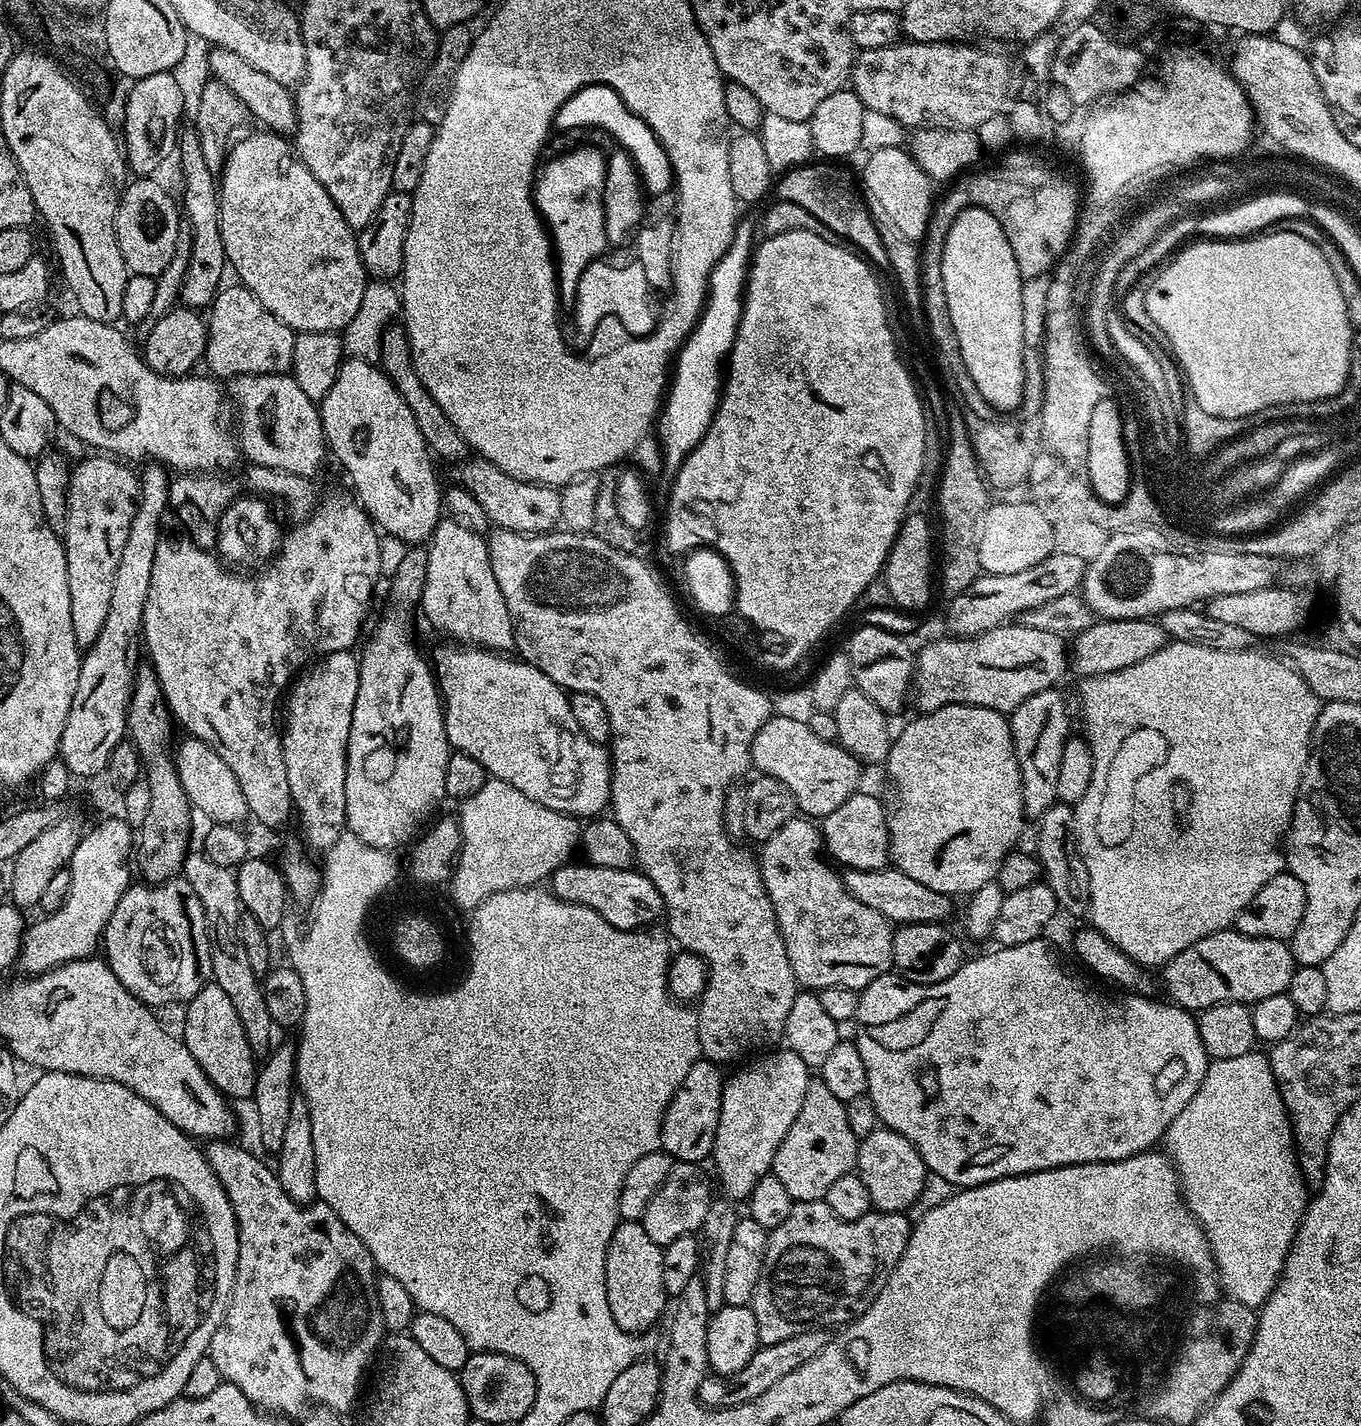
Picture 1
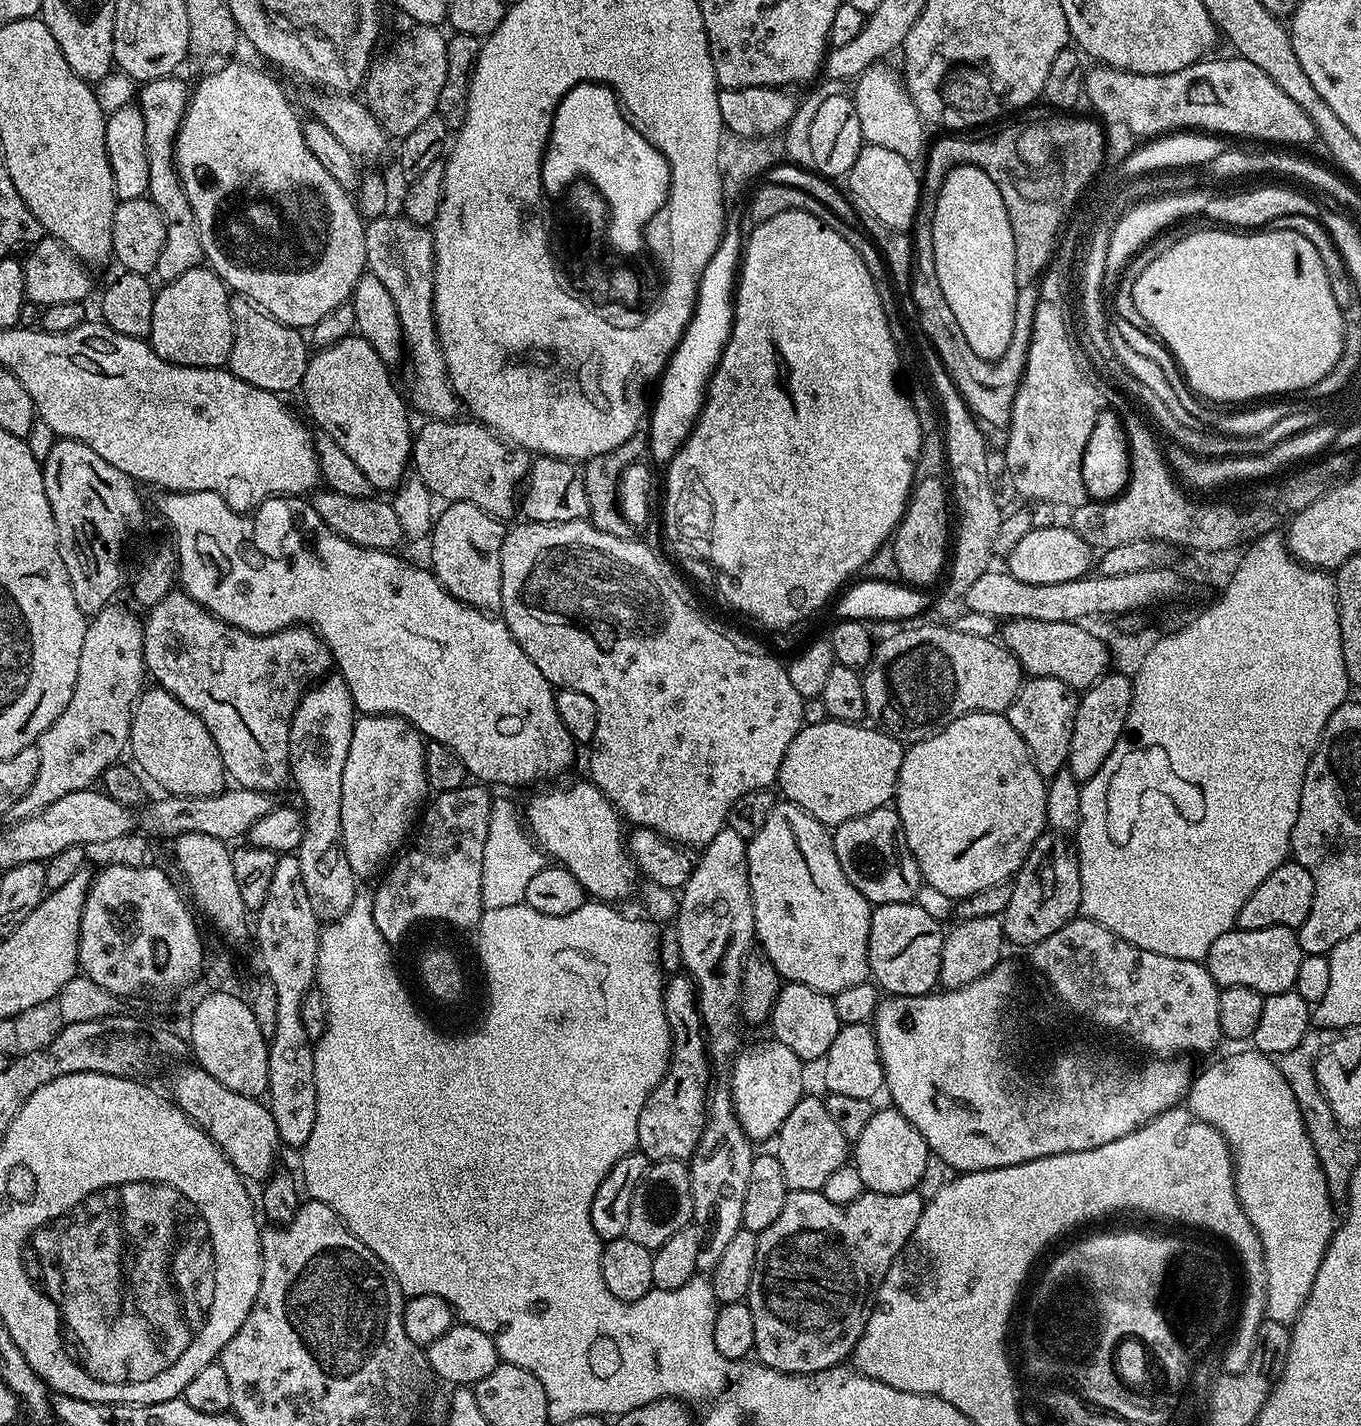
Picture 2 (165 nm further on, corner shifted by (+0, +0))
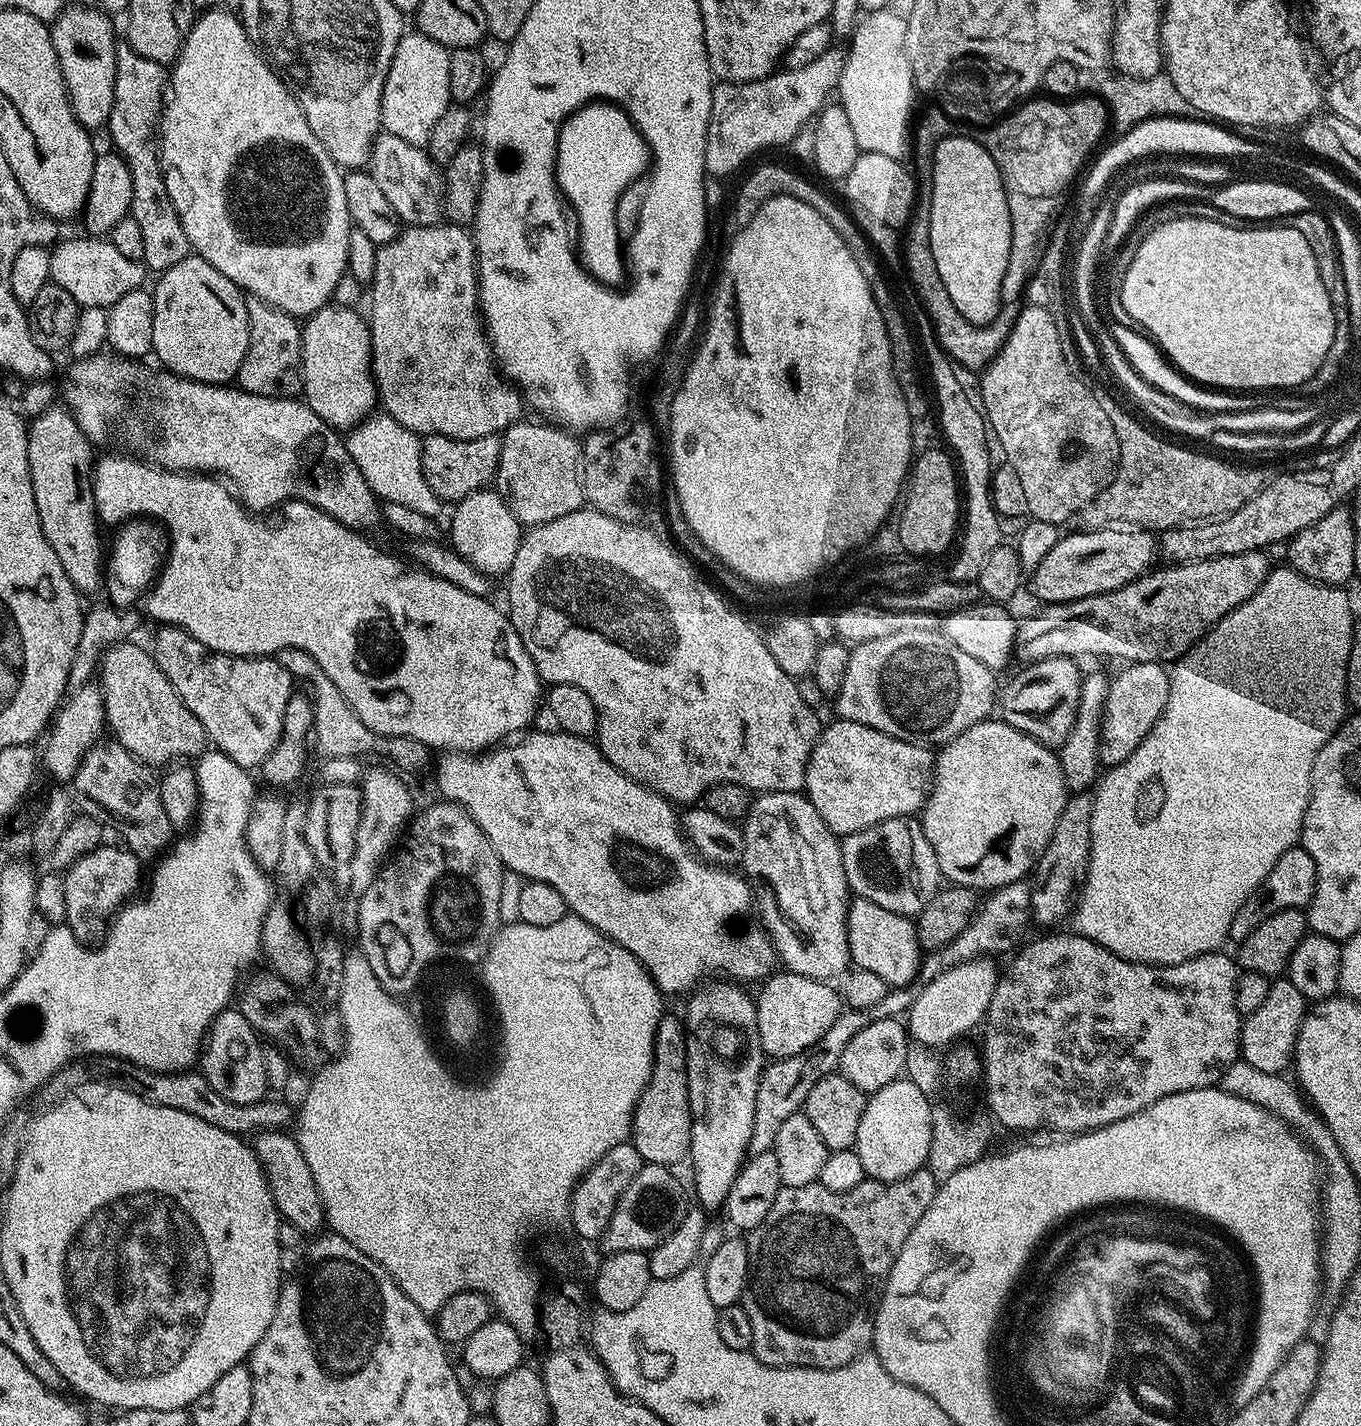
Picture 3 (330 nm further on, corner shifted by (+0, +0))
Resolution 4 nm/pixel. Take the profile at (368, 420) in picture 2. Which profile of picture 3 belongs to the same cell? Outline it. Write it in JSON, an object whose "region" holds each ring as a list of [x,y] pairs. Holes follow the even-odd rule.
{"region":[[[329,303],[303,321],[300,333],[303,399],[318,418],[337,430],[353,429],[371,416],[378,404],[376,377],[372,375],[372,329],[358,313],[356,308]]]}

